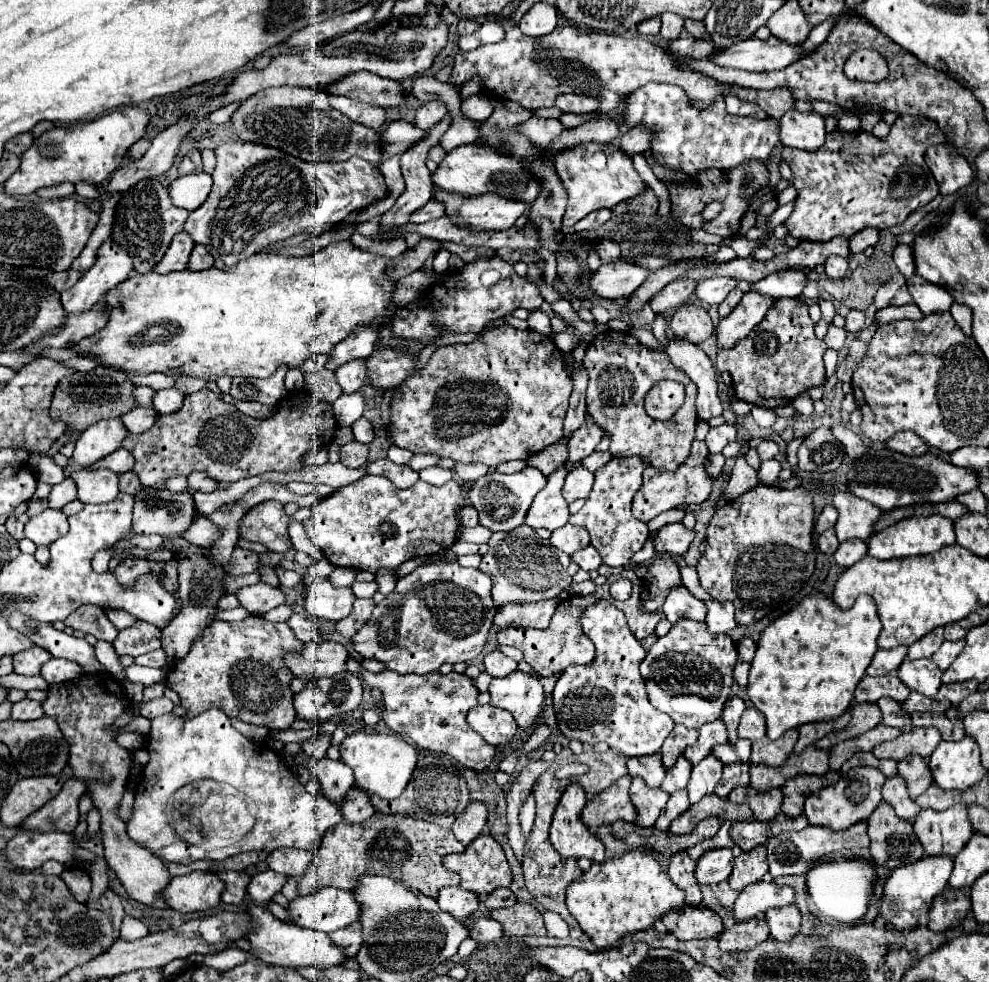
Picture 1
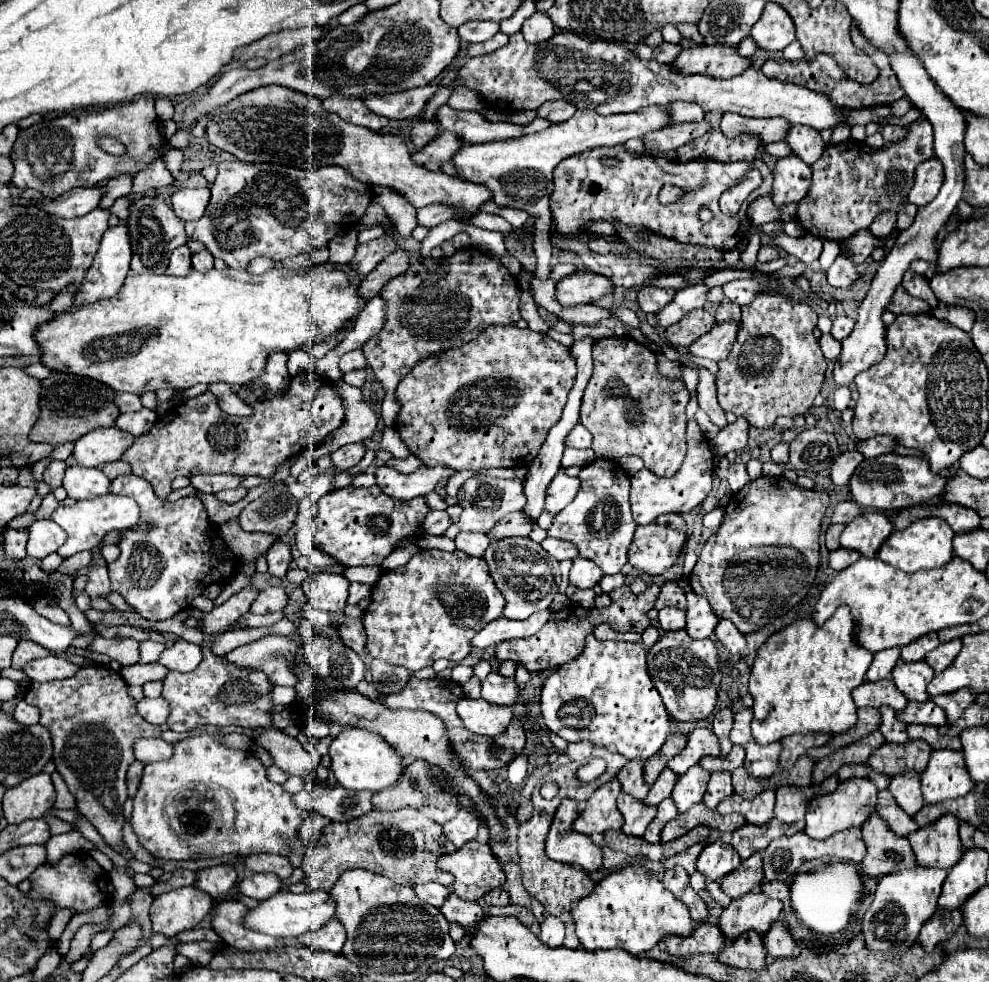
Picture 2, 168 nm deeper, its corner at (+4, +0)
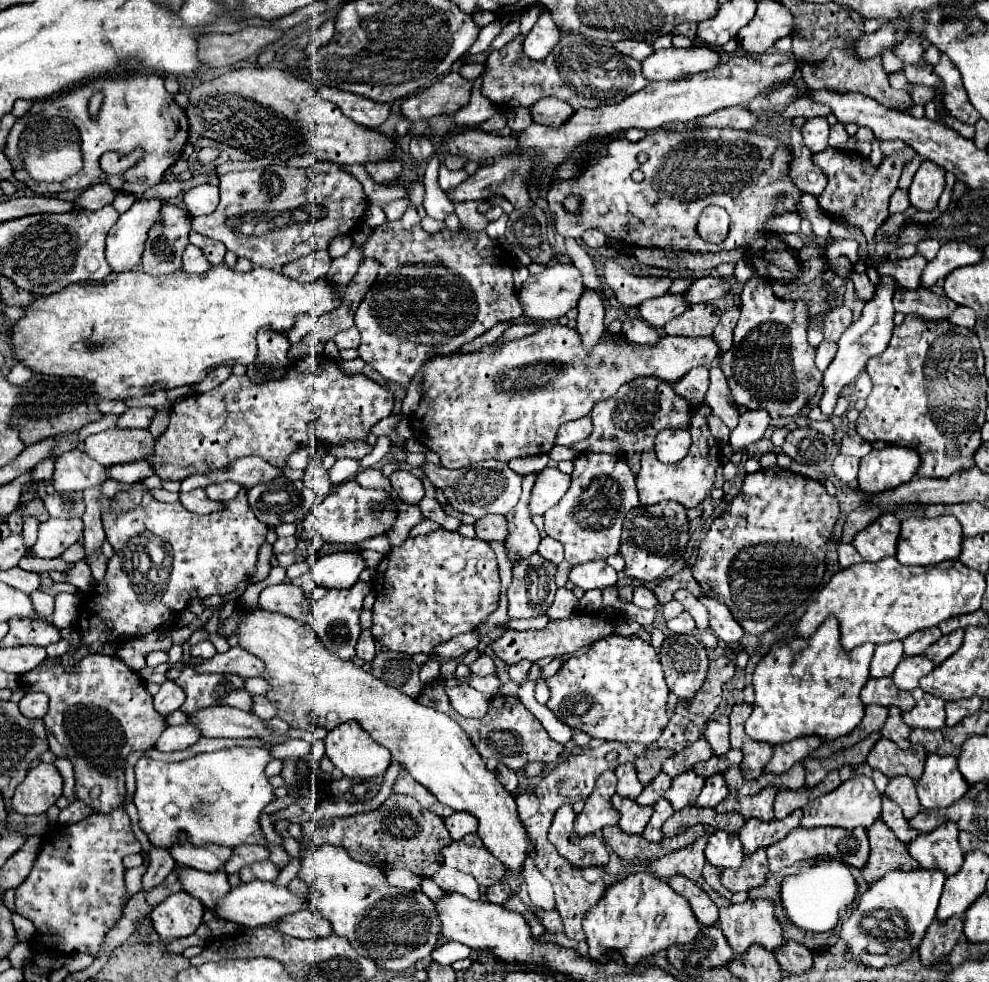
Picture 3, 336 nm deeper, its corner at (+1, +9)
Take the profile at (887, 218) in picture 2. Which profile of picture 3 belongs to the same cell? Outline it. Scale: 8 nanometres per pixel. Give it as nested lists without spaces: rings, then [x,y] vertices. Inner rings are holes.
[[[897,190],[891,200],[889,200],[889,214],[899,214],[899,212],[905,212],[909,206],[909,198],[907,198],[907,192],[903,190]]]

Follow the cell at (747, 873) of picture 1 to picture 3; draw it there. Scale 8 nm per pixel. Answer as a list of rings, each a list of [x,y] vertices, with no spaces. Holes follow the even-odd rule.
[[[759,848],[753,854],[745,856],[743,864],[739,868],[727,868],[721,872],[721,884],[731,890],[731,892],[743,892],[757,888],[765,884],[765,874],[767,874],[767,858],[765,850]]]

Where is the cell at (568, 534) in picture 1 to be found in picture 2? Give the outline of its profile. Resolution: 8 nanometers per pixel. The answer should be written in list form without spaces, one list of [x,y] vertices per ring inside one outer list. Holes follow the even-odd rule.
[[[546,537],[542,543],[540,543],[548,555],[552,555],[556,561],[564,561],[564,559],[574,559],[578,557],[578,551],[572,543],[568,541],[562,541],[562,539],[554,539],[554,537]]]

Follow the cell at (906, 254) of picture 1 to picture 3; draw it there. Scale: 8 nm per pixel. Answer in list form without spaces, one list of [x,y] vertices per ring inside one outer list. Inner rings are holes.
[[[929,238],[929,240],[919,242],[919,244],[917,244],[917,252],[923,254],[927,260],[933,260],[933,258],[937,256],[937,252],[939,252],[939,240]]]

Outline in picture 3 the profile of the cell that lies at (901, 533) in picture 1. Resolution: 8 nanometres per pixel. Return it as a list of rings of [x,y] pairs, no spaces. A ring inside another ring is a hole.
[[[955,516],[939,518],[907,518],[901,522],[901,532],[897,540],[897,560],[907,566],[931,566],[943,560],[959,558],[963,542],[963,532]]]

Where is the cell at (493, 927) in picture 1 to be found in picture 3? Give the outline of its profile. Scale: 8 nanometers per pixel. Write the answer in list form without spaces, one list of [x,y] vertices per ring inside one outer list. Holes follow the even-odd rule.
[[[443,866],[437,874],[433,874],[433,880],[445,892],[457,892],[457,894],[463,894],[463,896],[467,896],[471,900],[479,900],[481,898],[481,892],[479,892],[479,886],[475,884],[475,878],[459,872],[459,870]]]

